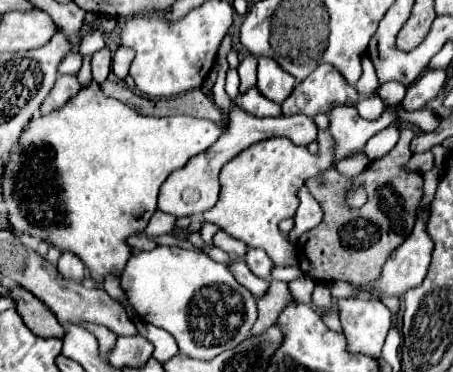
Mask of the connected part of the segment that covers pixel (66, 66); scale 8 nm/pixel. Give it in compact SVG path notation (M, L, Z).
M74 52L72 56L68 56L68 58L64 58L64 62L60 62L60 74L72 74L72 76L76 76L78 72L80 72L80 68L82 68L82 56L78 54L78 52Z

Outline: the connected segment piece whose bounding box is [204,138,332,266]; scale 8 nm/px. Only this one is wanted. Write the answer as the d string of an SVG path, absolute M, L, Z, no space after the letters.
M286 138L258 142L222 166L220 198L212 210L204 212L204 218L236 240L242 240L248 248L266 250L274 266L296 266L296 250L278 230L278 222L294 216L298 208L296 192L304 180L320 176L328 166L332 166L332 154L326 148L320 148L318 154L310 154L306 146L296 146Z

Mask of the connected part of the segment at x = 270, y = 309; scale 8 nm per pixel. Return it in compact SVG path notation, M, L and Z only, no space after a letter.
M270 282L270 288L268 288L268 294L264 294L264 298L260 298L258 302L258 310L260 310L260 316L252 328L252 336L260 336L264 334L278 318L280 310L284 310L284 306L292 300L290 296L290 290L288 290L288 284L286 282Z

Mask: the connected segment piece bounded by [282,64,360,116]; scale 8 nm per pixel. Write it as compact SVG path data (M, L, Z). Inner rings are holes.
M320 64L304 82L296 84L288 100L282 104L282 114L328 114L338 104L356 104L358 92L344 76L328 64Z

